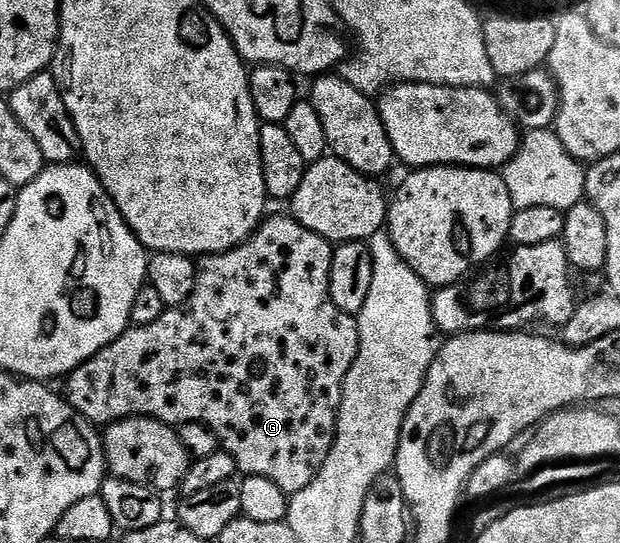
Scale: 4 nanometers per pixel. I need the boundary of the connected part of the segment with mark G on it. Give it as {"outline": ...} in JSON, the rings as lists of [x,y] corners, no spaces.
{"outline":[[[268,215],[259,225],[259,229],[233,250],[202,257],[197,264],[199,273],[195,292],[187,303],[182,308],[168,308],[161,314],[161,318],[157,318],[157,322],[152,322],[149,326],[128,327],[126,332],[121,333],[109,346],[105,346],[105,350],[98,352],[91,360],[86,360],[76,372],[66,377],[67,403],[73,405],[85,419],[96,426],[115,424],[118,420],[127,420],[131,416],[150,416],[152,420],[172,426],[204,424],[213,430],[222,451],[233,454],[240,473],[269,478],[288,494],[305,490],[305,486],[309,486],[309,482],[317,478],[321,466],[325,466],[325,458],[329,458],[329,450],[335,441],[343,383],[359,349],[359,321],[333,306],[333,298],[329,294],[329,270],[333,251],[331,241],[313,234],[313,230],[301,226],[290,215],[287,216]]]}

